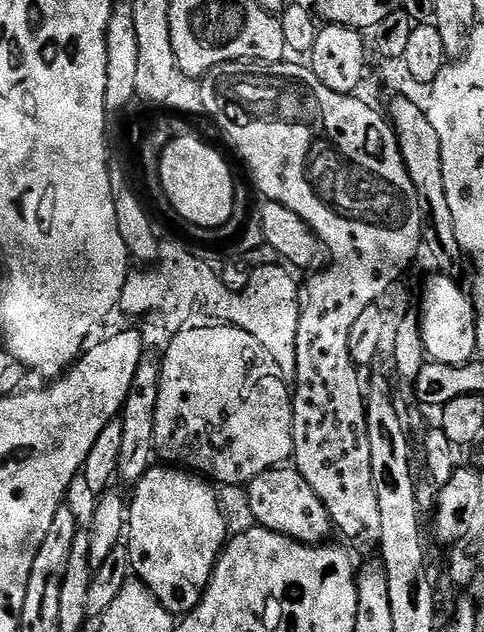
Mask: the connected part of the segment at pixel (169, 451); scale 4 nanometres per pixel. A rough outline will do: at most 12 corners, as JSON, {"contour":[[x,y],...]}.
{"contour":[[245,330],[162,353],[160,461],[216,485],[292,459],[293,392]]}

